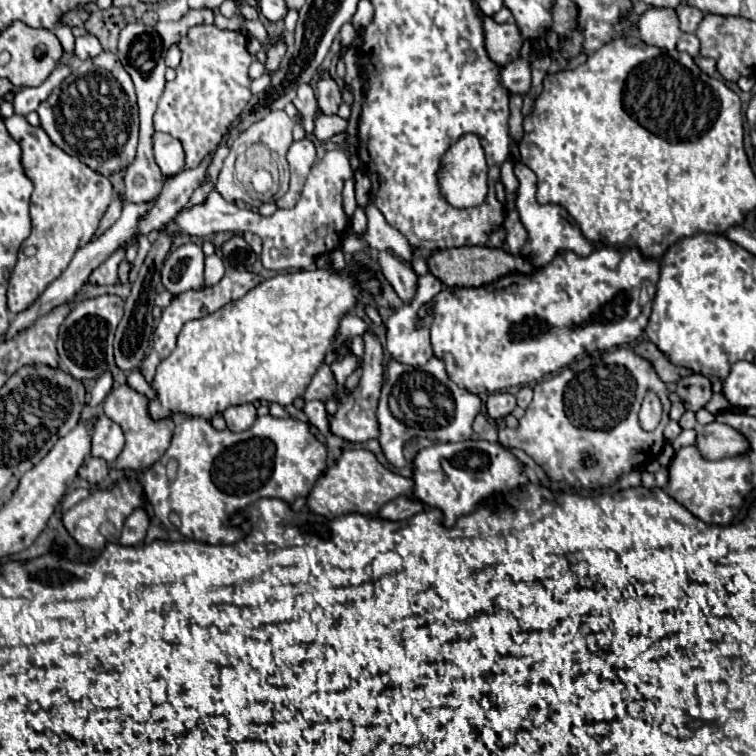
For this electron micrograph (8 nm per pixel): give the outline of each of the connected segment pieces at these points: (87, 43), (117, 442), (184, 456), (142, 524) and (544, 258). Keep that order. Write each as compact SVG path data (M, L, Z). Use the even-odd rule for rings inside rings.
M92 34L76 38L76 50L74 50L74 54L80 60L88 60L88 58L98 56L100 54L100 42L98 42L98 38L92 36Z
M104 414L96 416L96 428L92 434L92 456L100 456L108 464L114 464L122 448L124 448L122 428Z
M260 416L250 430L230 432L228 428L216 430L204 418L188 418L176 426L170 448L154 466L140 474L140 482L156 518L168 530L178 530L184 538L196 542L234 544L246 536L248 524L236 528L230 524L230 516L260 498L280 498L292 504L296 498L308 496L326 466L326 446L318 442L306 422ZM170 458L178 460L174 482L166 478L166 462ZM170 510L180 516L180 528L170 522Z
M136 508L124 522L124 530L122 530L122 536L120 536L120 544L122 546L136 546L144 540L146 536L146 530L150 526L150 520L148 520L148 514L144 508Z
M522 162L514 164L514 174L516 174L518 182L520 182L518 198L516 198L516 210L520 214L520 220L522 220L524 228L528 230L528 242L526 242L526 246L524 246L524 250L520 254L530 258L536 268L542 268L542 266L550 264L552 258L560 250L570 250L570 252L574 252L578 256L592 254L594 246L582 236L582 232L576 226L574 218L562 206L558 206L558 204L538 204L536 202L536 174L528 166L524 166Z

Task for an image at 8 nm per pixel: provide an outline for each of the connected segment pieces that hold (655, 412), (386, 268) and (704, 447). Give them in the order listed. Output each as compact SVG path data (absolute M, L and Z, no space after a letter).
M648 392L640 408L640 426L646 432L652 432L660 424L660 416L662 416L662 402L654 392Z
M380 252L378 262L380 262L380 268L382 268L382 274L394 286L400 300L402 302L412 302L412 298L414 298L414 282L418 282L416 272L390 252Z
M712 422L698 428L698 450L708 460L722 460L730 456L740 456L750 450L746 436L742 436L732 426Z

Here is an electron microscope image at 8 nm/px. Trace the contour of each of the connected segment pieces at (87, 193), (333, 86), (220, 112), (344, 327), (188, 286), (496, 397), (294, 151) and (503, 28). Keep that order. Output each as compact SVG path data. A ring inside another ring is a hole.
M14 114L4 122L10 136L22 148L22 166L34 184L30 198L32 234L22 246L34 246L36 254L30 258L24 258L22 252L18 254L18 262L8 284L8 308L12 312L22 312L44 292L52 280L56 280L66 270L74 252L90 242L100 218L112 202L114 192L106 176L90 170L78 158L54 146L48 134L42 128L30 126L24 116Z
M328 70L320 72L320 78L318 78L318 84L316 84L316 90L318 90L318 106L324 114L336 114L338 112L338 106L342 102L342 90L340 86L336 84L336 80L330 76Z
M198 24L180 40L182 60L176 78L166 82L164 94L154 114L154 130L166 131L182 142L186 150L186 168L196 168L222 140L228 126L238 118L250 100L248 68L252 56L246 50L244 32L220 30L214 24Z
M348 314L342 318L340 322L340 330L338 330L338 336L336 336L336 342L334 342L334 348L340 348L340 344L346 340L346 338L354 338L354 336L364 336L372 332L372 326L358 318L356 314Z
M188 242L170 252L162 268L162 284L168 292L182 294L204 286L204 252L198 244Z
M496 392L490 394L486 400L486 410L488 410L488 418L496 420L496 418L504 418L506 414L510 414L516 406L516 398L508 392Z
M306 136L298 142L292 142L290 150L288 150L288 166L290 166L290 188L288 192L276 200L276 206L278 208L294 208L300 194L302 194L302 188L304 188L304 182L308 178L308 172L312 168L312 164L316 162L316 148L314 148L314 142L308 140Z
M484 16L484 32L486 32L486 50L490 58L500 66L506 66L512 60L510 54L518 54L522 48L524 38L514 22L498 24L490 16Z

